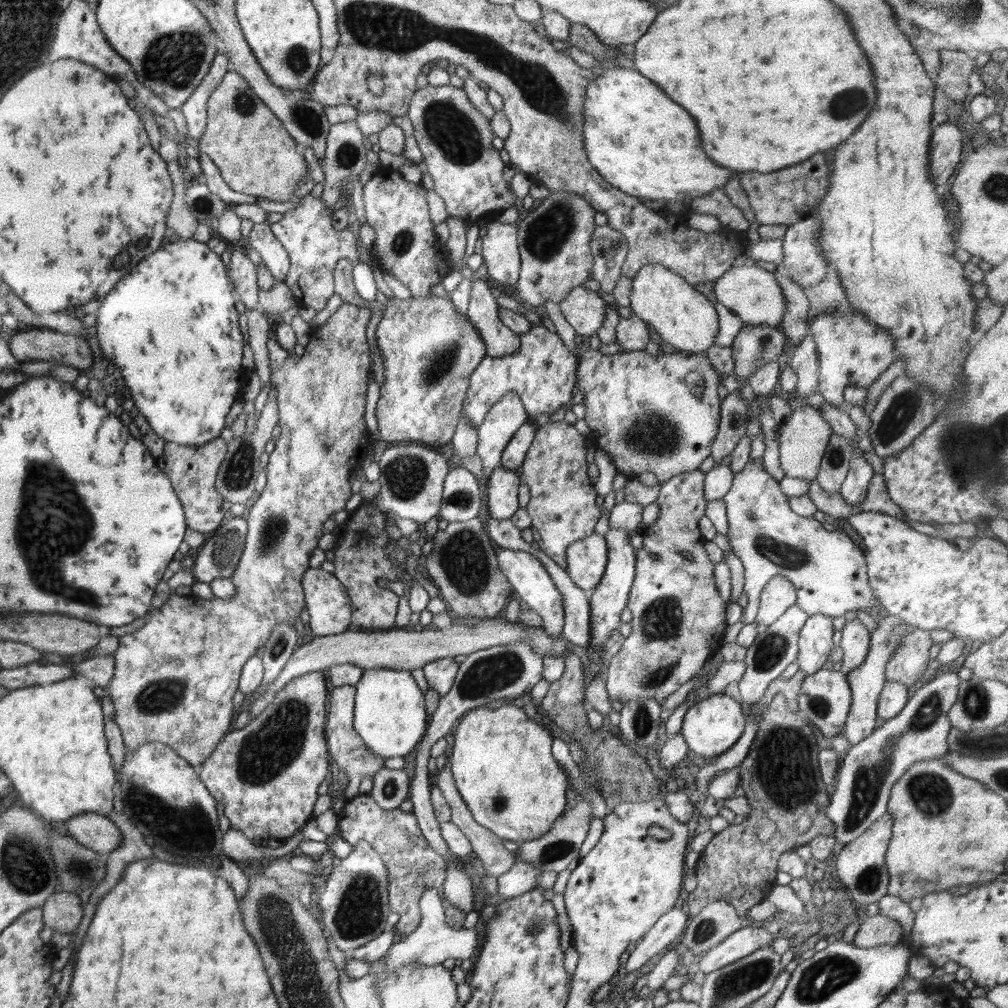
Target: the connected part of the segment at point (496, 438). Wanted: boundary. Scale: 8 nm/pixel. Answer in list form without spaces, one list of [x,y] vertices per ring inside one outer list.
[[[510,392],[502,396],[502,399],[490,408],[483,423],[476,430],[478,432],[477,453],[482,459],[483,464],[483,478],[479,481],[480,511],[478,511],[478,518],[483,525],[487,525],[487,519],[490,518],[486,480],[496,467],[501,466],[502,452],[504,452],[506,444],[508,444],[512,436],[520,429],[520,426],[527,422],[529,422],[529,417],[524,405],[522,405],[522,401],[520,401],[520,396],[517,393]]]

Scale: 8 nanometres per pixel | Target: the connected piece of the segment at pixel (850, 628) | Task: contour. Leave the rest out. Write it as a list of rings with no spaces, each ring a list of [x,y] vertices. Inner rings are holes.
[[[858,619],[848,621],[841,632],[840,649],[843,651],[843,665],[840,672],[847,676],[868,656],[870,634]]]

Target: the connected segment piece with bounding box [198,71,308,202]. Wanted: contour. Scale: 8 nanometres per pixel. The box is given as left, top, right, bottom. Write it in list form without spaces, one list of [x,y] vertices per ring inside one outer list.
[[[227,71],[222,82],[215,87],[207,104],[207,125],[198,139],[198,150],[207,154],[218,168],[222,179],[239,193],[288,202],[292,192],[307,173],[304,155],[296,150],[295,140],[288,134],[280,119],[254,94],[248,83],[236,72]]]

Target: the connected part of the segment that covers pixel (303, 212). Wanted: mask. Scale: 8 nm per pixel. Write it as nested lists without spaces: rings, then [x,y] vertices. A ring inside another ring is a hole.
[[[308,193],[295,208],[283,214],[281,221],[271,225],[274,236],[282,243],[290,259],[290,268],[283,280],[295,296],[297,307],[313,308],[318,312],[335,293],[333,272],[336,263],[346,258],[358,262],[357,236],[346,227],[338,231],[332,225],[333,210],[327,209],[320,197]]]

